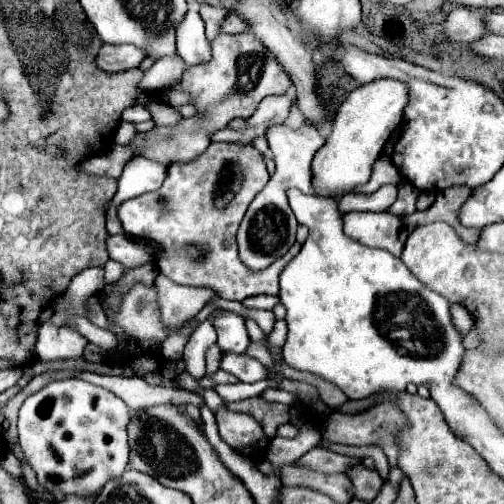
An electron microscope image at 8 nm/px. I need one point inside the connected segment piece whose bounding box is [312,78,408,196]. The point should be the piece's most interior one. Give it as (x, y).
(368, 116)

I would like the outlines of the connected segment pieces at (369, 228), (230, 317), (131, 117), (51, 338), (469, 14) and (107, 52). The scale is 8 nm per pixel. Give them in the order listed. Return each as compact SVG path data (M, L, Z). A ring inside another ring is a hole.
M348 212L346 236L368 248L380 248L400 256L408 236L408 226L404 226L402 218L388 212Z
M214 310L210 318L212 326L218 332L218 346L222 352L246 352L250 338L240 314L230 310Z
M130 106L122 112L122 120L126 122L144 122L150 118L150 112L144 106Z
M44 322L38 330L36 340L36 354L44 362L54 360L68 360L68 358L80 358L88 340L82 338L78 332L66 328L66 326L52 326Z
M460 6L448 14L444 22L444 32L450 40L476 42L476 38L482 38L484 34L488 34L488 28L484 26L484 16L480 12Z
M104 44L100 48L96 64L106 72L122 72L140 66L142 60L144 60L144 52L132 44L120 44L120 46Z

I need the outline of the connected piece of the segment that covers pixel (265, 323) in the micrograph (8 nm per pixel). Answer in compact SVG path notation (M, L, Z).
M250 310L250 316L256 320L256 324L264 330L264 340L268 340L272 328L274 328L274 314L270 310Z

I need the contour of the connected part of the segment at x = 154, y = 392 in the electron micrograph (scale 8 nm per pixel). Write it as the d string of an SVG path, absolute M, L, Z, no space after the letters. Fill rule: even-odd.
M82 372L78 374L78 378L108 388L118 398L122 398L126 406L130 406L132 410L142 410L142 408L150 408L150 406L166 404L166 402L172 402L176 406L186 406L190 402L198 408L204 404L204 400L194 392L164 388L164 386L148 386L148 382L144 382L144 378L138 378L138 376L122 378L122 376L102 376L94 372Z

